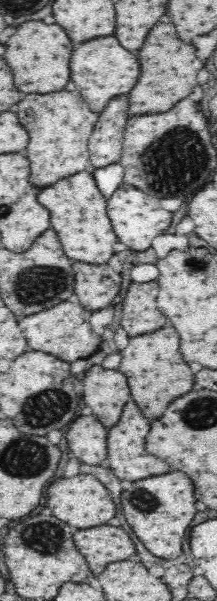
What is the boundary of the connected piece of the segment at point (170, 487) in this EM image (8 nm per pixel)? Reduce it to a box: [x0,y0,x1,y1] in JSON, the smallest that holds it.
[122,471,196,559]

